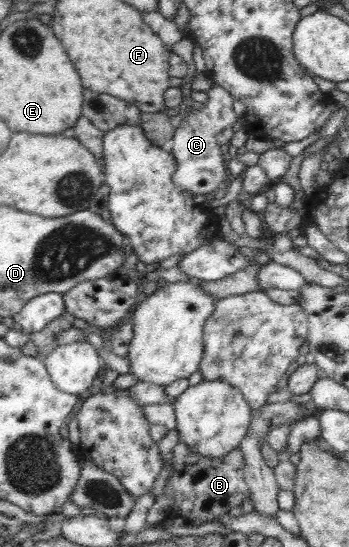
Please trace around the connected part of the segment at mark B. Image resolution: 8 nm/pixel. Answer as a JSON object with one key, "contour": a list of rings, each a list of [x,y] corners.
{"contour":[[[179,441],[172,449],[173,470],[166,482],[164,491],[157,497],[155,504],[146,515],[146,524],[160,528],[200,527],[232,507],[242,506],[249,495],[249,487],[241,477],[240,470],[245,459],[239,448],[233,449],[222,457],[204,457]]]}

